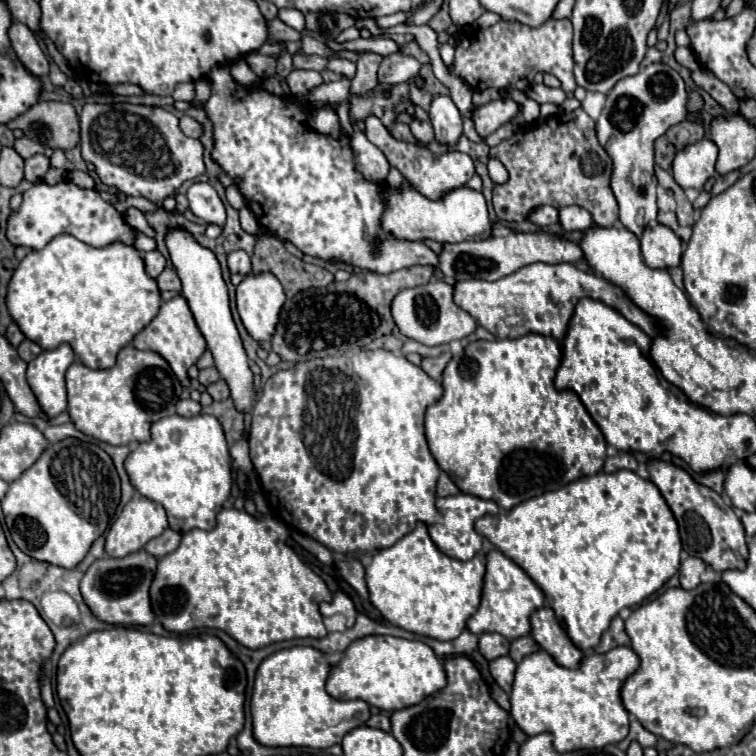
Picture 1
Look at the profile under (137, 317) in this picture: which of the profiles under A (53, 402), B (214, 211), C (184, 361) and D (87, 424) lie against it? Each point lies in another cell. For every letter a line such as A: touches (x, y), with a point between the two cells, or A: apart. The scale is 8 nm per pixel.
A: touches (62, 343)
B: apart
C: touches (148, 323)
D: touches (103, 368)

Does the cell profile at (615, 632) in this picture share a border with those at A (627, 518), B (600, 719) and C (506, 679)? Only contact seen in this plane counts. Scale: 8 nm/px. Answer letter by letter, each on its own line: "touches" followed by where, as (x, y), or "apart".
A: touches (603, 632)
B: touches (611, 649)
C: apart

